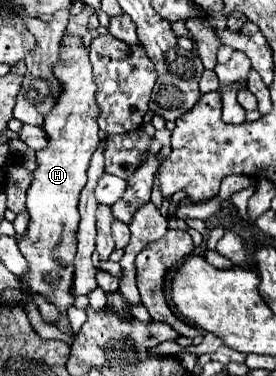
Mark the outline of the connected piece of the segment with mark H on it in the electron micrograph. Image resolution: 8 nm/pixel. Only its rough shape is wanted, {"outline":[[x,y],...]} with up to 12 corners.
{"outline":[[61,37],[61,97],[27,191],[23,291],[71,329],[77,203],[97,127],[89,47]]}

